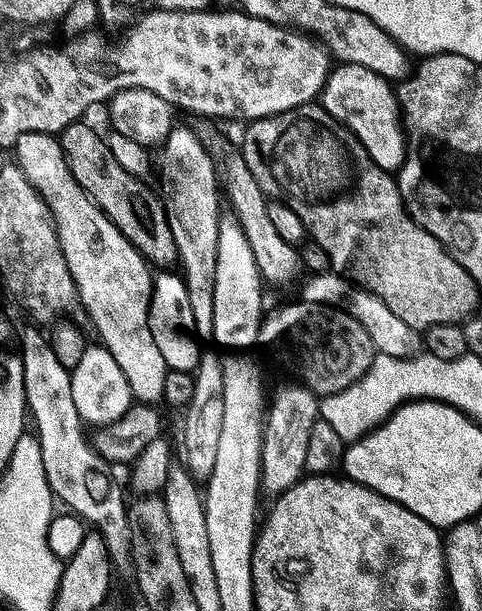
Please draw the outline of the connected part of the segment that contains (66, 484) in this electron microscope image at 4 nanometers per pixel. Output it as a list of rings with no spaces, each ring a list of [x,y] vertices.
[[[38,329],[35,330],[24,332],[21,357],[25,368],[27,408],[33,426],[39,429],[37,446],[43,455],[49,488],[62,505],[64,502],[68,506],[66,509],[72,515],[78,515],[102,535],[116,565],[127,564],[131,549],[128,499],[123,499],[122,488],[111,479],[112,467],[83,435],[85,423],[73,402],[72,371],[61,366],[52,343],[46,337],[43,339]]]

